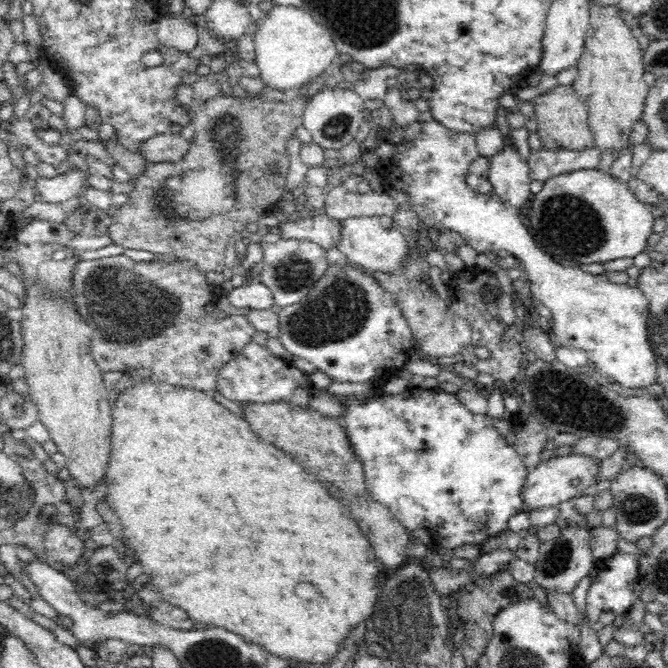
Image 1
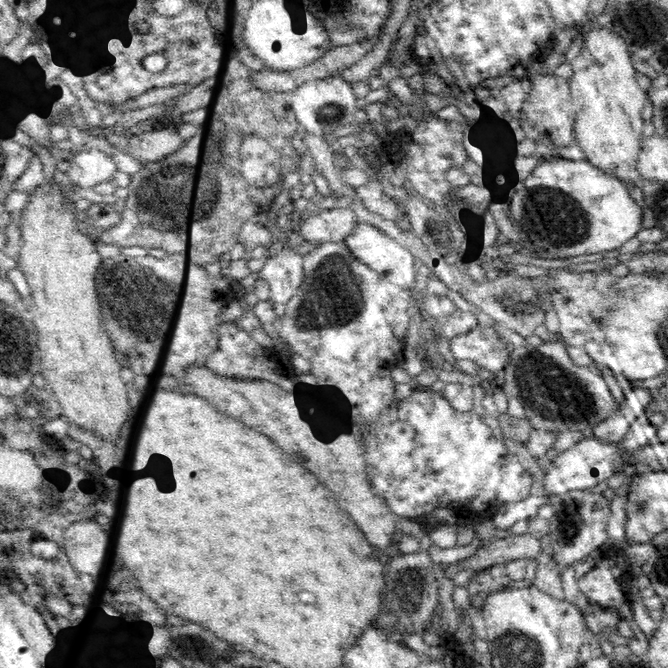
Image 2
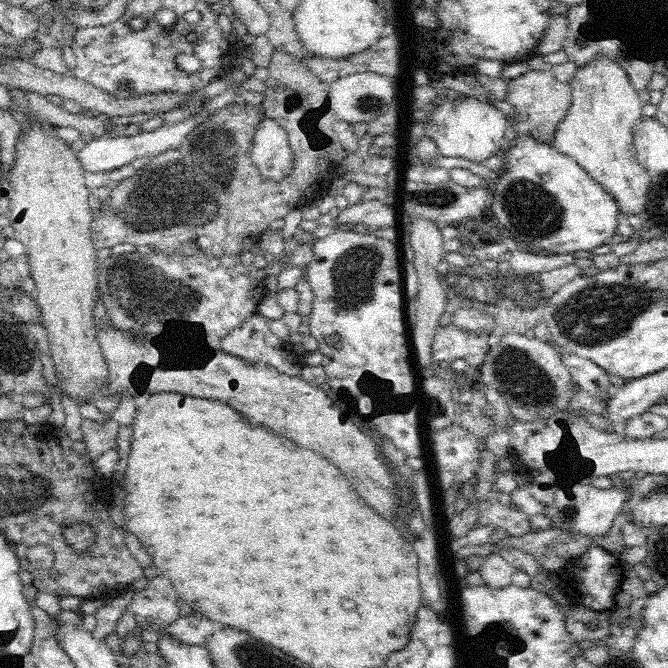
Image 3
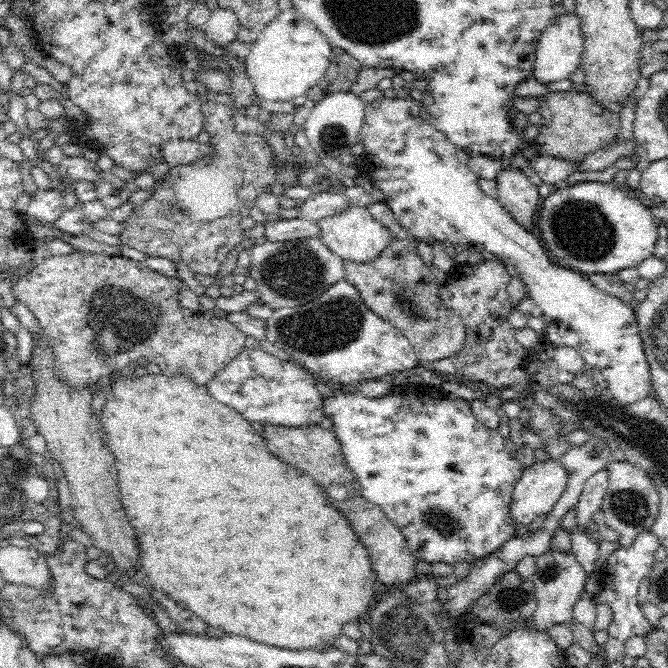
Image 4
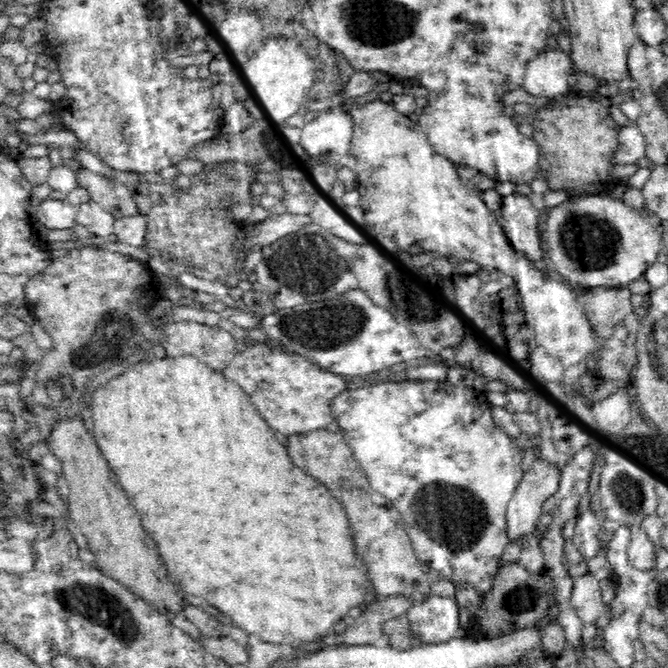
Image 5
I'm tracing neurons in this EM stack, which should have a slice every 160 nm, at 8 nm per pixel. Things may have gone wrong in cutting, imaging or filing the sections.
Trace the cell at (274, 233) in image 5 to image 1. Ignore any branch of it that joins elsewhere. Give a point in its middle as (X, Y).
(321, 230)

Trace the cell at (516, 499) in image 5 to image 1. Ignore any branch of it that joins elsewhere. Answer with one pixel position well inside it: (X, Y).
(549, 483)

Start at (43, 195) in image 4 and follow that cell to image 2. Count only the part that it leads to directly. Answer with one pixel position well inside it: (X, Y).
(93, 166)

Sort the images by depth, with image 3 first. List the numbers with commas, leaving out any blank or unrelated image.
3, 2, 1, 4, 5

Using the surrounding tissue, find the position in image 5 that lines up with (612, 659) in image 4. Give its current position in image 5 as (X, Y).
(615, 656)

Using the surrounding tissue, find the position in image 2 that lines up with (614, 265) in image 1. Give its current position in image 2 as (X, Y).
(609, 264)

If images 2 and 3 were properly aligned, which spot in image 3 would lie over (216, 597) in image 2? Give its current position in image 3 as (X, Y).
(247, 598)

